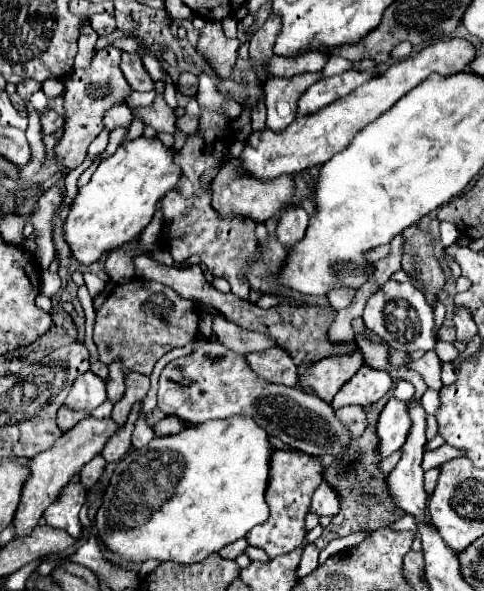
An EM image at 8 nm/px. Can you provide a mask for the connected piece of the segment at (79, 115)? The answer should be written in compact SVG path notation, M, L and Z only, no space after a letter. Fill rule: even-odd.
M107 45L103 49L97 49L97 55L91 63L89 69L77 69L67 77L65 81L65 109L67 109L67 119L65 119L65 133L61 143L55 147L57 157L63 161L65 167L75 169L77 165L83 163L87 149L91 141L101 133L103 129L103 113L117 103L125 103L127 95L131 93L131 87L127 87L127 81L119 69L121 61L121 49Z

